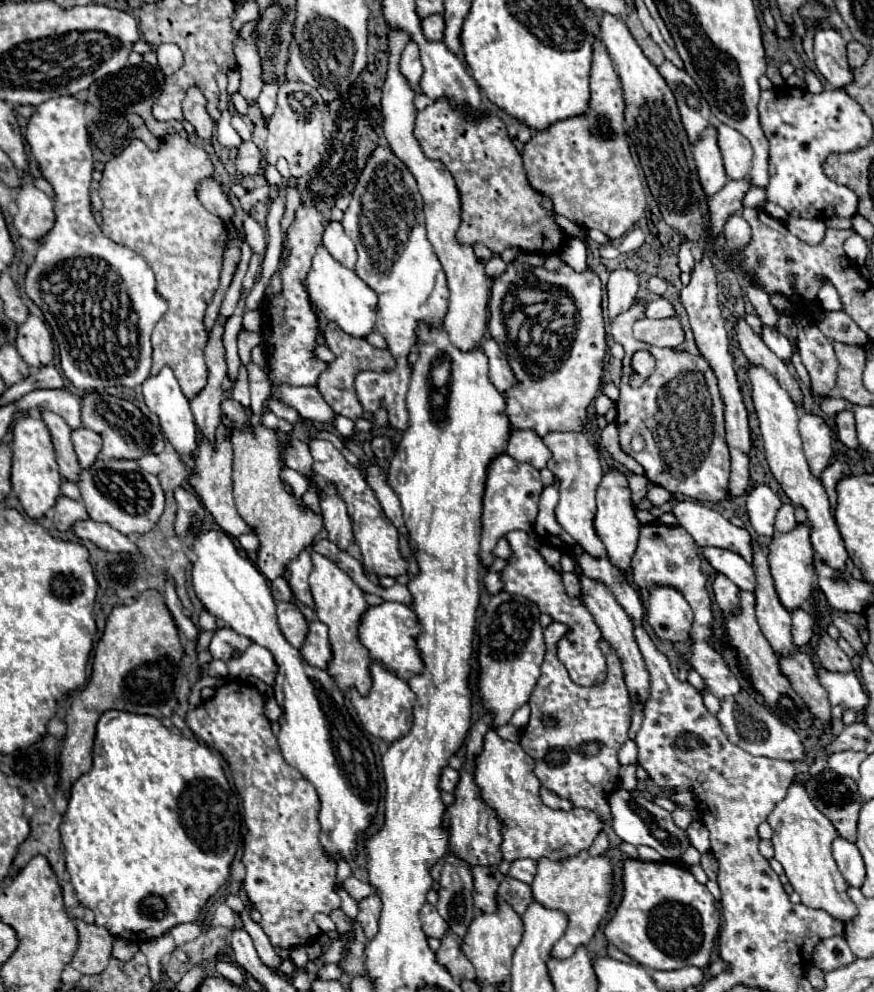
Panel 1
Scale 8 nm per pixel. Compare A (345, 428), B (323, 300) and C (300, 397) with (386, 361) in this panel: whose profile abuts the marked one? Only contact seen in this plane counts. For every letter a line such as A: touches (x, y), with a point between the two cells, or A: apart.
A: touches (345, 416)
B: touches (347, 332)
C: touches (325, 400)

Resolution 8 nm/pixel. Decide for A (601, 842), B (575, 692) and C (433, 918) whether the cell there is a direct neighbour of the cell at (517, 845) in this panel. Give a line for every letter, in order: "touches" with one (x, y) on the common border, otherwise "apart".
A: touches (595, 838)
B: touches (534, 762)
C: apart

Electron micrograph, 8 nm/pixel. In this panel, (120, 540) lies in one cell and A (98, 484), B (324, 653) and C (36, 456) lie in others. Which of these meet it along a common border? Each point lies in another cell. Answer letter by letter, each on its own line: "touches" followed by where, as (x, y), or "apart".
A: touches (109, 525)
B: apart
C: apart

